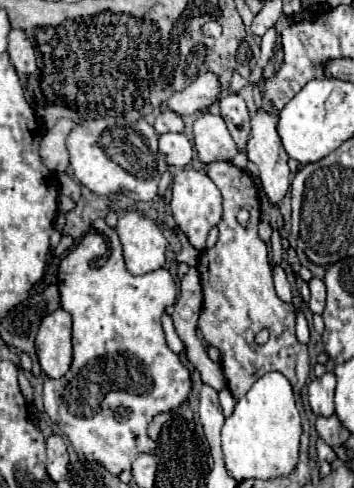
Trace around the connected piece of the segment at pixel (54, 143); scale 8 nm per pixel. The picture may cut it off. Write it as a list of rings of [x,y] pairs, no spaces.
[[[60,118],[52,130],[48,130],[42,140],[40,140],[40,158],[44,166],[52,174],[64,174],[68,172],[68,150],[64,146],[66,134],[74,128],[76,124],[68,118]]]

